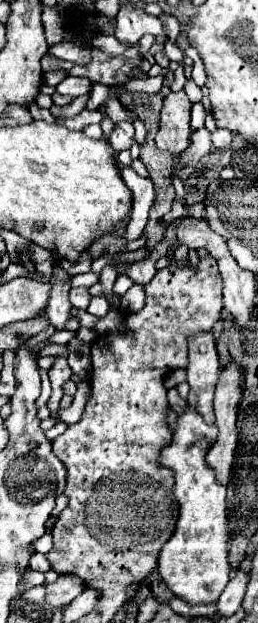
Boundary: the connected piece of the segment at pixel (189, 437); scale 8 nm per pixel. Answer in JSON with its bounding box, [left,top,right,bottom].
[159,407,229,605]

